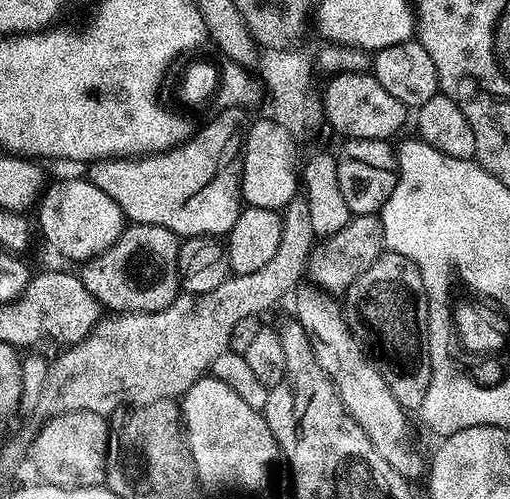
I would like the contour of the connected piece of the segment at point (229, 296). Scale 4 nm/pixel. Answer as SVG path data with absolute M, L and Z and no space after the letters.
M297 194L285 206L281 224L283 233L279 241L279 249L275 257L271 257L271 261L263 265L263 269L246 275L233 275L223 280L218 287L213 287L210 291L201 291L198 295L178 294L177 299L171 301L171 305L167 305L161 311L113 313L108 316L110 319L98 318L87 337L66 346L65 352L57 360L52 360L43 393L40 394L39 403L31 414L34 424L46 423L49 419L54 419L56 415L63 413L80 411L109 417L116 407L121 407L124 403L140 405L151 399L160 399L168 392L165 390L169 387L169 366L173 366L174 392L172 391L172 394L177 397L184 396L185 392L191 389L191 385L195 385L195 381L199 381L212 368L215 357L229 350L231 333L235 333L235 325L239 325L243 317L260 316L261 311L275 306L289 290L292 292L302 282L301 274L302 277L306 274L309 257L313 254L315 246L315 236L311 229L311 209L307 209L304 194Z

